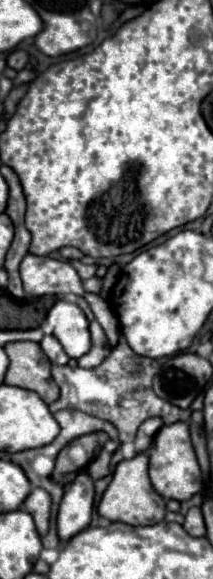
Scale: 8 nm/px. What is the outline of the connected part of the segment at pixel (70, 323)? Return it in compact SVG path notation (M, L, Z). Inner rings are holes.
M59 300L47 314L47 322L53 328L53 336L61 342L69 358L81 358L91 348L89 322L83 310L67 300Z

